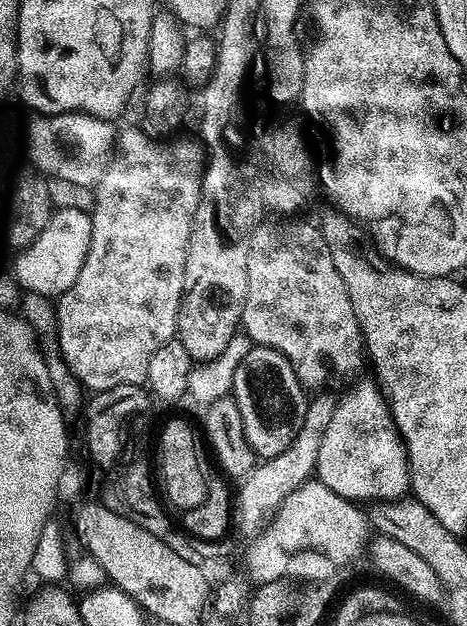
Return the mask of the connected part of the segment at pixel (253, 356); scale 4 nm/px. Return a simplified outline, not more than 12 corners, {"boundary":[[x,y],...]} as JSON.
{"boundary":[[254,344],[232,396],[259,459],[292,445],[308,394],[283,354]]}

